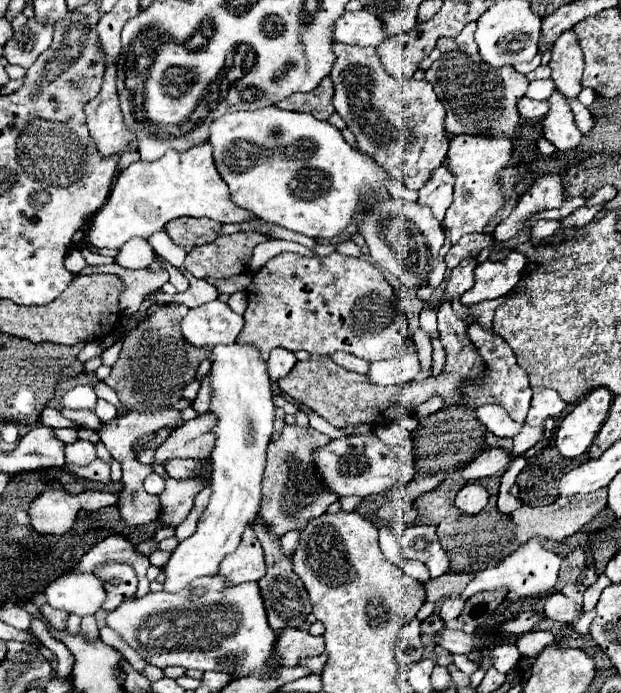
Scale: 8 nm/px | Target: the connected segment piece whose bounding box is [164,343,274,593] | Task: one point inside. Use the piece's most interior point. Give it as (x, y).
(241, 393)

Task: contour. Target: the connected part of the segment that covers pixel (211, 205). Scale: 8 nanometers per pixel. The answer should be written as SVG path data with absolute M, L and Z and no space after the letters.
M208 143L192 147L184 153L168 151L154 163L136 161L126 167L118 175L106 205L92 217L86 239L98 249L120 249L132 237L148 239L168 221L178 217L208 217L218 223L256 221L256 215L232 203L228 185L220 179L214 167L212 147Z

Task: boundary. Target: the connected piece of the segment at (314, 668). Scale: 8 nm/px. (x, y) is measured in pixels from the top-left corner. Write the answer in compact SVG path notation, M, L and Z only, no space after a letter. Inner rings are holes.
M320 655L320 657L310 657L310 659L302 659L300 665L306 667L310 673L314 675L320 675L322 673L322 667L326 663L326 655Z

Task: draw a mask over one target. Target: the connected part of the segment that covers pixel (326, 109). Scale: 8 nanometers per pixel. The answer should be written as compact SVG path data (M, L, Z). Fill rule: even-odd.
M324 77L322 83L310 93L296 93L296 95L280 101L278 107L288 109L288 111L290 109L292 111L306 111L306 113L312 113L316 119L328 119L334 113L330 77Z

